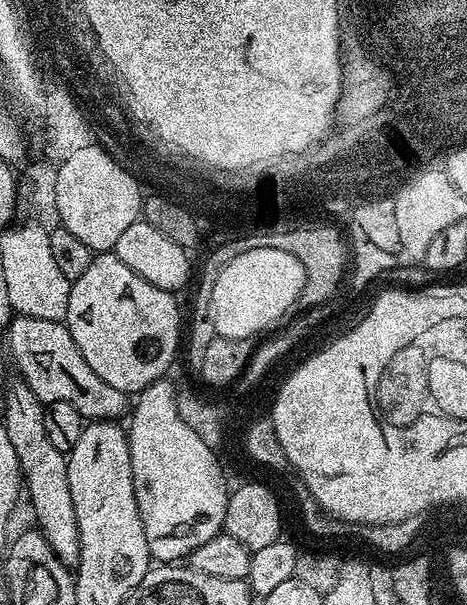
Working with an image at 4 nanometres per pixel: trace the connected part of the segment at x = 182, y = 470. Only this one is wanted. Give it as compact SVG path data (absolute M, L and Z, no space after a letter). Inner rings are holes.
M169 379L151 383L136 398L133 422L127 425L135 499L150 558L157 563L180 562L203 547L207 539L220 535L231 492L230 486L225 486L218 454L205 449L181 424L178 397Z

